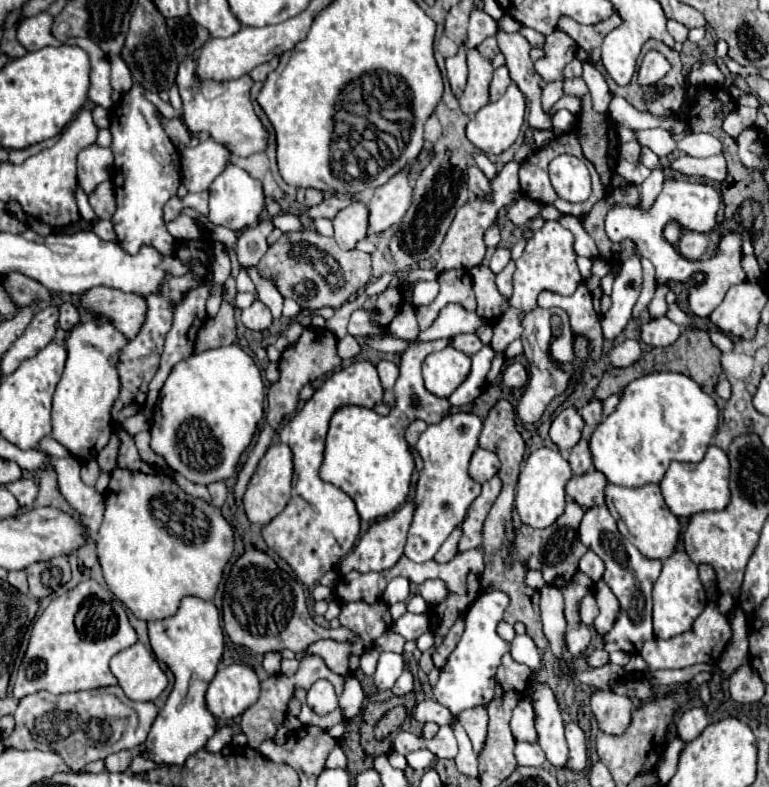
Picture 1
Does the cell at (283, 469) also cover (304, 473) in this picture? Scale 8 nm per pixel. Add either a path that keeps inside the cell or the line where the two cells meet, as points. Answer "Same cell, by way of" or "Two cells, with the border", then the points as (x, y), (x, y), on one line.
Two cells, with the border (262, 526), (267, 525), (279, 513), (282, 513), (287, 503), (291, 500), (294, 479), (293, 452), (286, 443), (277, 440)

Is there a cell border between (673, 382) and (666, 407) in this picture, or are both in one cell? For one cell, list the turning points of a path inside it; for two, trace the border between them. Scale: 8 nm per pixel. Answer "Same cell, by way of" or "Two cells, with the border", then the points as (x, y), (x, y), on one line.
Same cell, by way of (672, 395)

